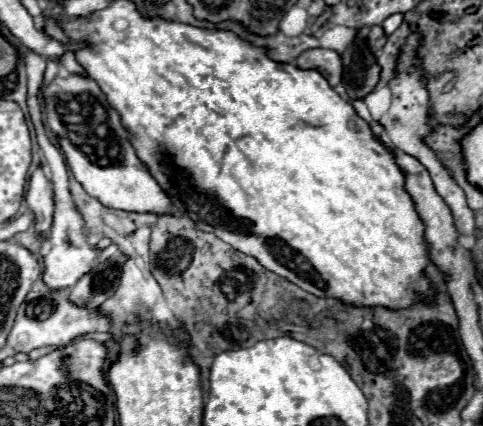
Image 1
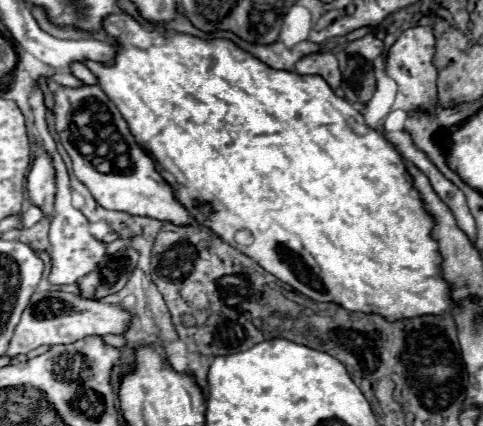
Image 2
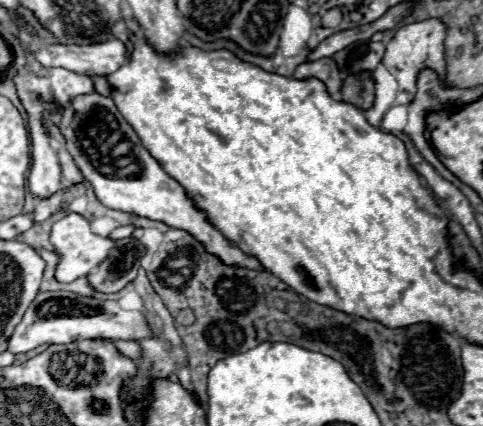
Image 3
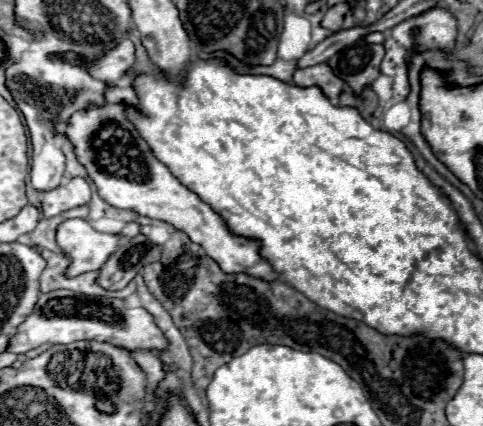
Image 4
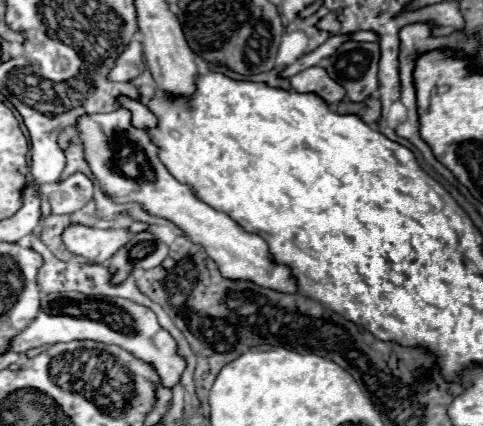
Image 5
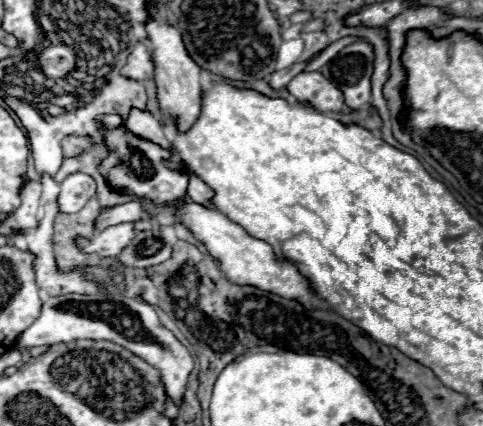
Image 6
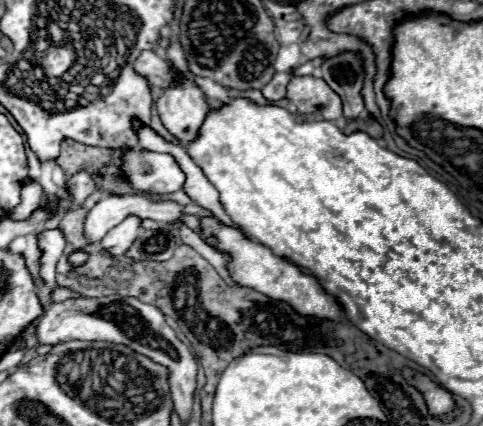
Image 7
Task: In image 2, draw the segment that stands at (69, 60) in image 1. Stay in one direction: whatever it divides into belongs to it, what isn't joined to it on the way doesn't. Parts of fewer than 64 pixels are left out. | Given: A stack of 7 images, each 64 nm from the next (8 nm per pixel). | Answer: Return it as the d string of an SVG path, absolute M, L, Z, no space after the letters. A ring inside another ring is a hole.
M72 62L72 64L70 64L70 72L72 72L78 80L82 80L84 84L98 84L96 76L92 76L92 72L90 72L82 62Z

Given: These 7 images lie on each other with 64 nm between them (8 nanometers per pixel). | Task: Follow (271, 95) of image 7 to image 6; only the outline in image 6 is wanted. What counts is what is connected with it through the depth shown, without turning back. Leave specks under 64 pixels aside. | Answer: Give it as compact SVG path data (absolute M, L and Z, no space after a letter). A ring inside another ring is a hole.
M306 60L306 62L296 62L296 64L292 64L290 68L276 70L276 72L270 76L270 84L272 84L274 88L286 88L286 84L288 84L296 74L300 74L300 72L306 68L308 62L310 62L310 60Z

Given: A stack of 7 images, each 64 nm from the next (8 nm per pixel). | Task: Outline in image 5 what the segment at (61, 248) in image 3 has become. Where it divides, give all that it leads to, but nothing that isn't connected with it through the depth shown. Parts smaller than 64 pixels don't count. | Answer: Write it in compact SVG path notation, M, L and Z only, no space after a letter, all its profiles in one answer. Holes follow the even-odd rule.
M70 224L62 232L64 246L90 264L106 264L128 238L128 230L96 230L84 224Z

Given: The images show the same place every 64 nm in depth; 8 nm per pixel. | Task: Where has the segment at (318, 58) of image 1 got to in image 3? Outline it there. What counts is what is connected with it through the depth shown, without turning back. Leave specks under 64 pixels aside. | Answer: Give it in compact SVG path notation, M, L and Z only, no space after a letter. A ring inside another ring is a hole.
M320 58L320 60L314 60L314 62L302 62L296 72L294 72L294 78L318 78L322 80L326 86L328 86L328 92L338 98L338 92L340 92L340 86L342 86L342 80L340 80L340 74L338 74L338 66L332 58Z

